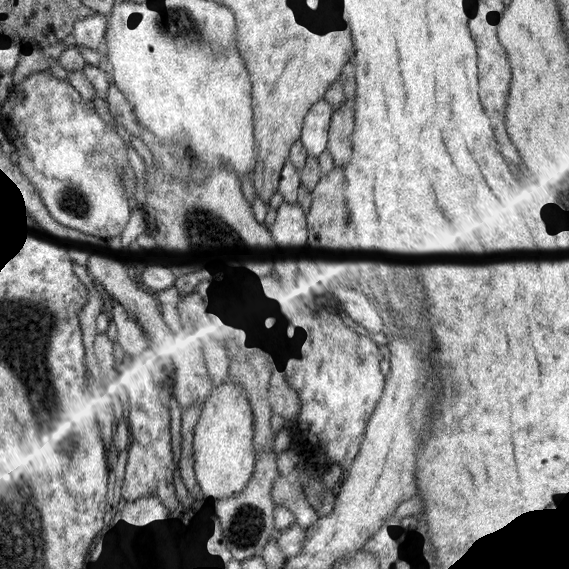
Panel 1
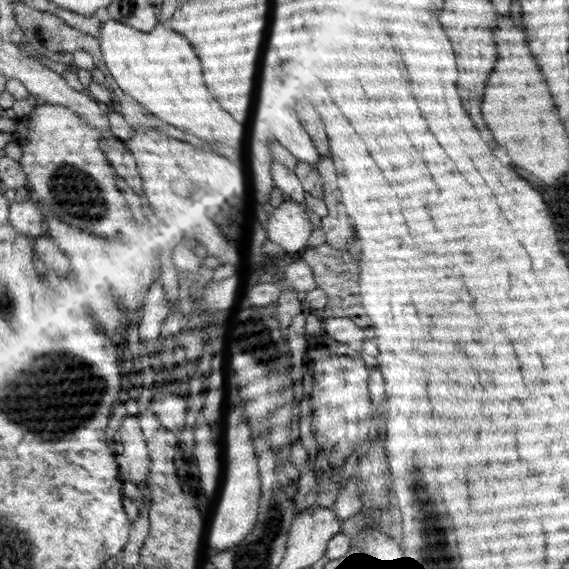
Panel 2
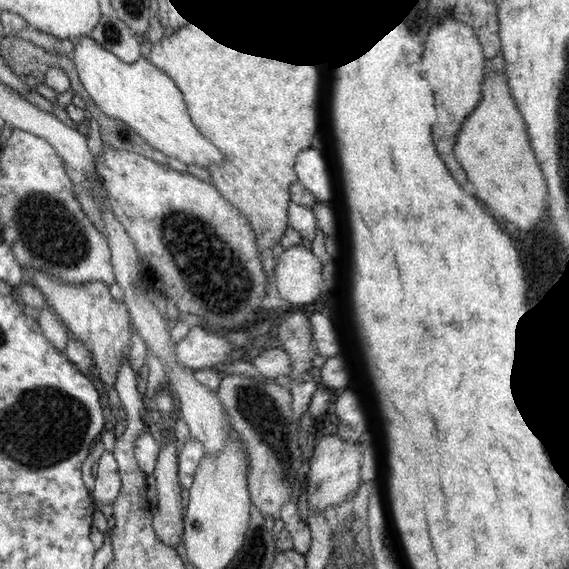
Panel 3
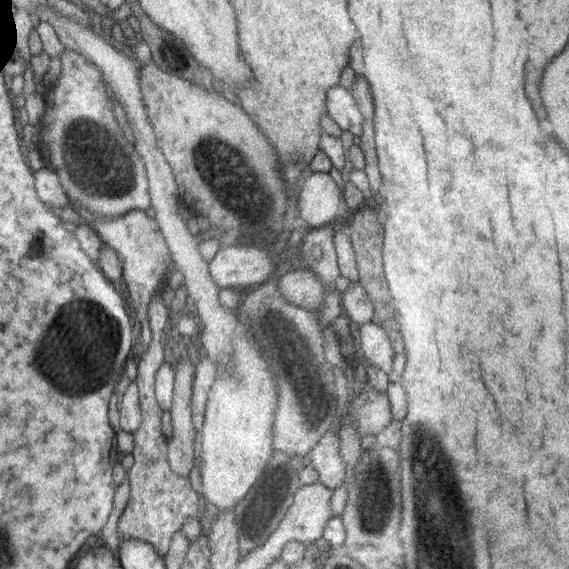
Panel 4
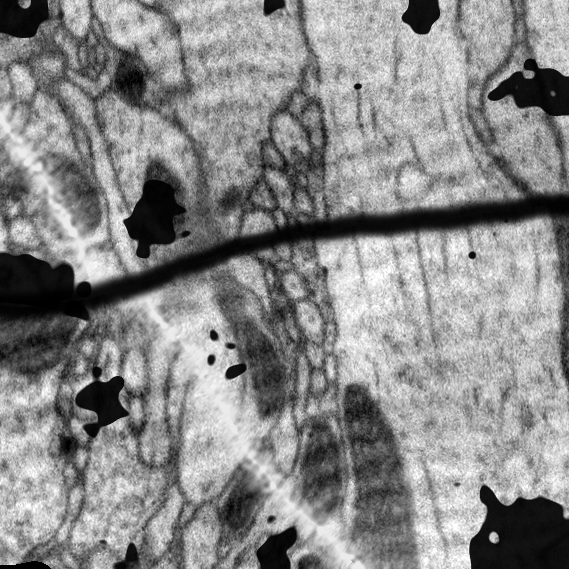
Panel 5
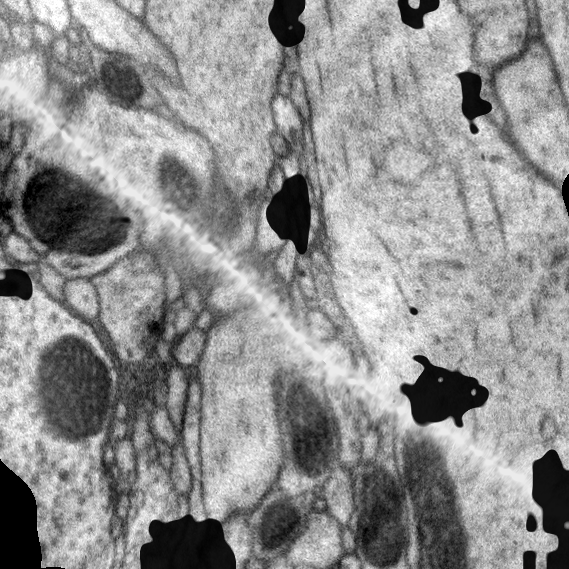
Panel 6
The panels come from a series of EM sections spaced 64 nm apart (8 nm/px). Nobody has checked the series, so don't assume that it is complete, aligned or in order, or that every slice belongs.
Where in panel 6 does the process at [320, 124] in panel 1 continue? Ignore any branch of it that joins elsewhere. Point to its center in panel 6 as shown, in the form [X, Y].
[286, 120]

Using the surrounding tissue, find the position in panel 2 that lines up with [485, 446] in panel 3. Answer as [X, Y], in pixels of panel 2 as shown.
[531, 377]

